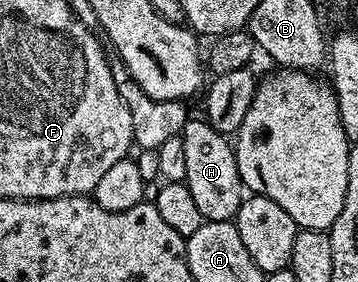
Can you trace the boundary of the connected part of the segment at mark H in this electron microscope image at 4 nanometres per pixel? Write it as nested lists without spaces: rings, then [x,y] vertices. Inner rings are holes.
[[[191,117],[187,120],[180,135],[184,144],[185,184],[191,190],[205,221],[228,222],[237,215],[244,197],[234,147],[227,135],[216,132],[216,128],[212,128],[209,122],[198,118]]]

